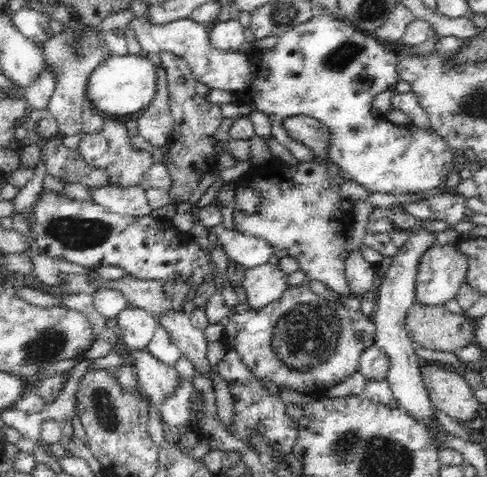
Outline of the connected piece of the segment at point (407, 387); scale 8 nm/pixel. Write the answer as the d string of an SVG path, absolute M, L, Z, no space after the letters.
M418 230L411 233L405 246L393 257L393 263L387 271L386 279L379 287L379 299L375 302L374 319L372 321L376 327L375 346L383 349L390 360L386 380L389 382L390 390L393 392L394 405L400 407L411 417L416 418L423 425L428 426L428 431L432 431L432 438L436 448L443 449L443 444L437 438L437 426L435 427L434 405L431 403L429 392L425 387L419 365L419 357L415 354L419 346L410 341L410 337L405 329L404 323L408 309L415 303L415 279L417 279L417 269L421 263L421 255L427 253L429 249L435 247L437 233L429 233L427 230Z

